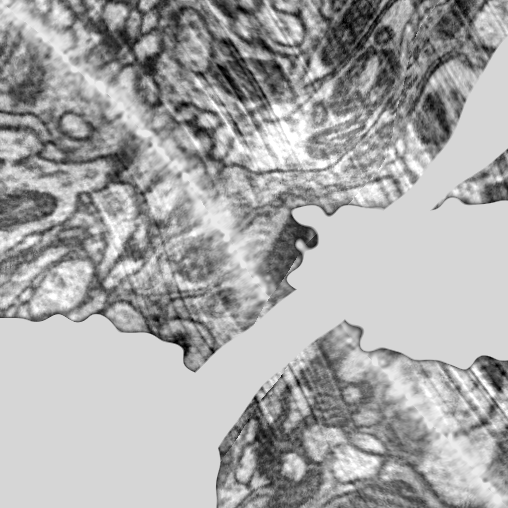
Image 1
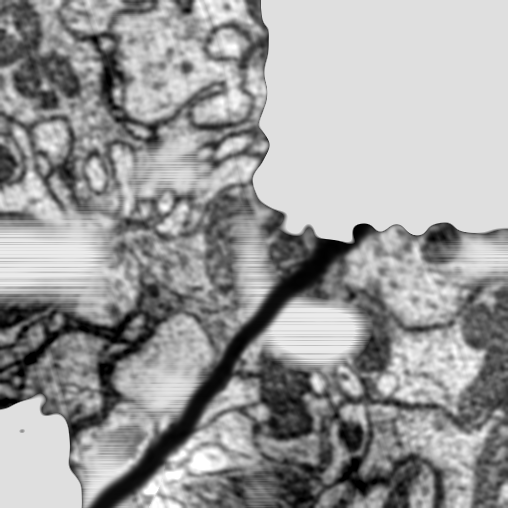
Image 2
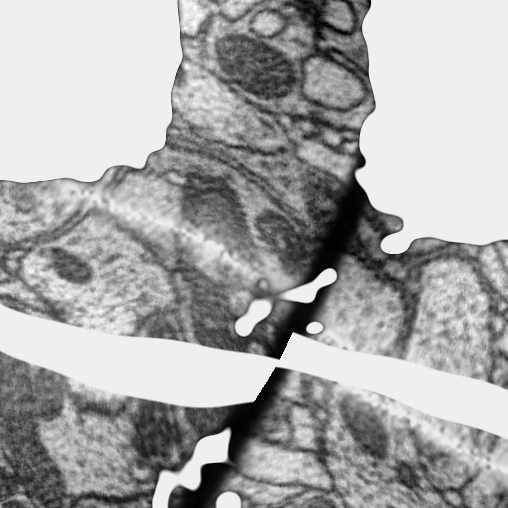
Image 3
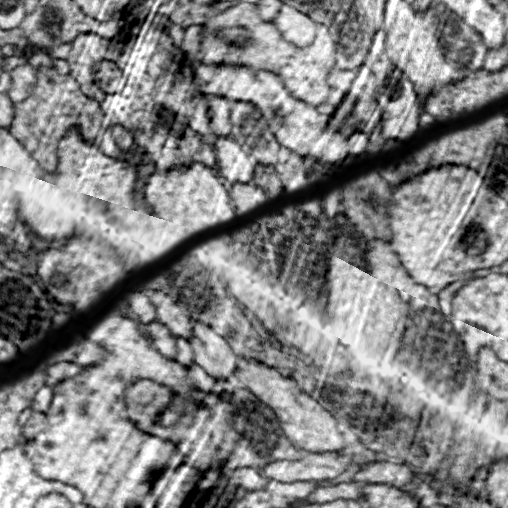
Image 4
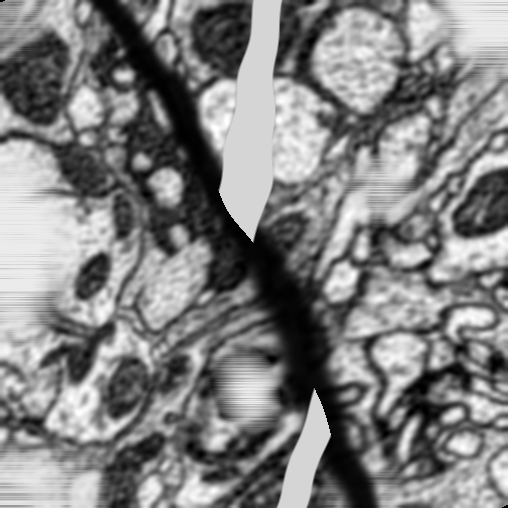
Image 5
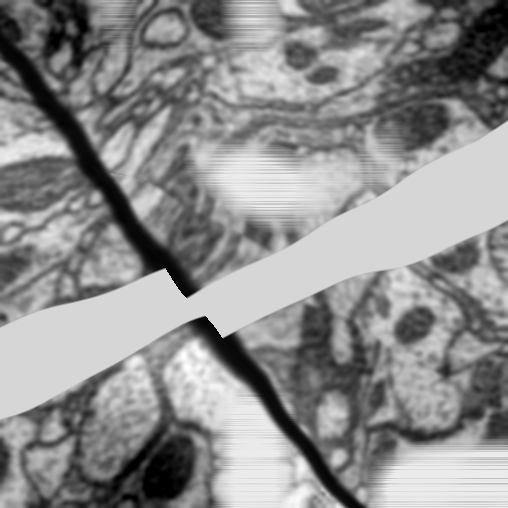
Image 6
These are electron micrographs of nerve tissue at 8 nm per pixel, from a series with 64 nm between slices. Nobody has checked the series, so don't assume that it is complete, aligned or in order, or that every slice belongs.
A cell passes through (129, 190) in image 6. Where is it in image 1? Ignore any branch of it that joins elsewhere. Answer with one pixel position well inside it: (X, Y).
(140, 237)

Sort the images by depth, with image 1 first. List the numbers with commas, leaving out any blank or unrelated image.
1, 5, 6, 3, 2, 4

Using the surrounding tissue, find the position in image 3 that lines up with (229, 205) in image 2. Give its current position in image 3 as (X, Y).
(322, 181)

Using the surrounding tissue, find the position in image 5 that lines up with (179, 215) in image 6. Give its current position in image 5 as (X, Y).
(299, 251)

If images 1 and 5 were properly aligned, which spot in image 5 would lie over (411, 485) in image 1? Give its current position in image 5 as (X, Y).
(42, 120)

